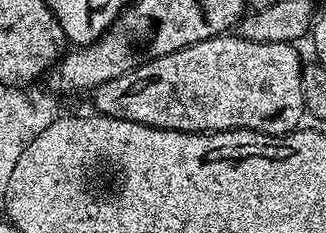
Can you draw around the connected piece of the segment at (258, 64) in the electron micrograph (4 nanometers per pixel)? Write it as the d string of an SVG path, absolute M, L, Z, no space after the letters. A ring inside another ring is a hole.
M237 33L216 35L214 39L192 43L187 49L179 49L175 53L167 53L158 59L150 59L133 71L123 73L111 81L102 83L92 92L93 103L102 115L110 115L116 119L126 119L136 123L145 123L148 127L158 127L164 131L188 131L190 133L212 133L215 131L258 131L264 135L288 135L290 131L298 130L302 126L301 115L306 114L305 102L303 101L303 89L301 88L301 68L303 58L296 51L297 48L290 43L260 43L259 41L245 40Z

